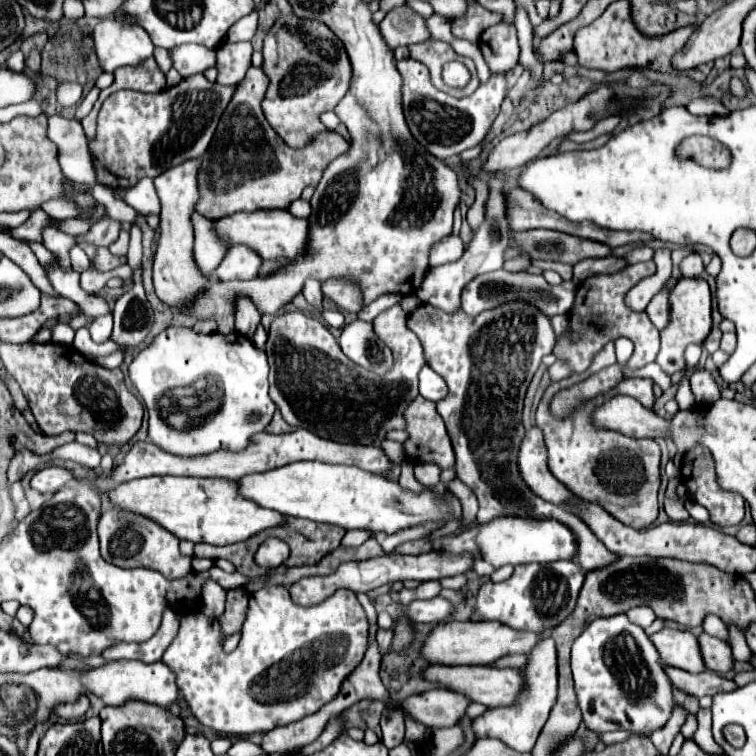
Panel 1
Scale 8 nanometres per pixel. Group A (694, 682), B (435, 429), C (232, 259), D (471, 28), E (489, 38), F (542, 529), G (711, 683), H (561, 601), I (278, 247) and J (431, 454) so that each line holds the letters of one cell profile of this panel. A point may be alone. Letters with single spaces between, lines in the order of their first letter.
A G
B J
C
D
E
F
H
I

